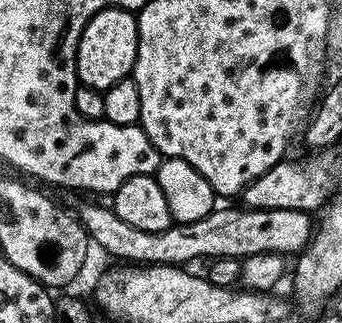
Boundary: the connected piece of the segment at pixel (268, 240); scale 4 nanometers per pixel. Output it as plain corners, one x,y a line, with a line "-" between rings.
89,203
76,210
76,216
86,231
87,238
95,246
98,245
110,257
116,257
120,263
133,263
143,267
148,265
177,265
189,266
189,261
198,261
201,257
215,259
234,257
245,259
261,253
281,253
283,255
297,255
310,244
312,236
312,217
305,209
222,209
216,207
204,219
196,219
196,223
171,223
164,231
140,231
140,227
132,227
132,223
120,219
109,205

